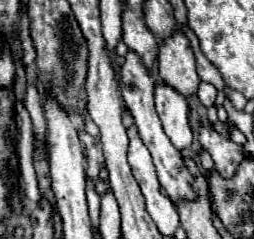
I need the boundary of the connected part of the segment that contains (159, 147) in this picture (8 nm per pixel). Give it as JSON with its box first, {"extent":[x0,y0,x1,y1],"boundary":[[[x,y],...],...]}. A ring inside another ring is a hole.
{"extent":[120,52,196,204],"boundary":[[[128,52],[126,62],[120,70],[120,90],[122,90],[126,106],[130,108],[132,116],[134,116],[138,134],[140,134],[144,146],[152,154],[152,162],[156,166],[156,176],[158,176],[158,182],[164,188],[166,196],[174,204],[178,204],[182,200],[194,200],[196,198],[196,192],[192,188],[194,176],[190,174],[188,166],[184,164],[182,154],[176,148],[172,148],[168,136],[164,136],[164,130],[160,128],[160,118],[156,116],[156,110],[154,110],[154,80],[152,80],[152,76],[148,76],[148,72],[144,72],[144,68],[140,68],[140,64],[136,64],[136,56],[132,56],[132,52]]]}

